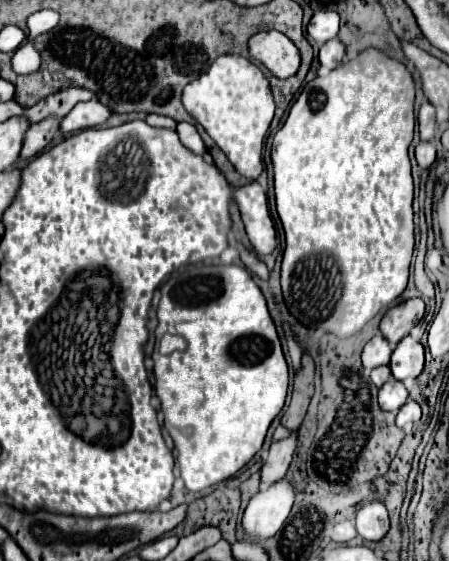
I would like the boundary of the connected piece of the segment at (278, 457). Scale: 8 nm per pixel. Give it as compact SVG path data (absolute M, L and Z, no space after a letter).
M293 431L287 439L271 445L269 457L261 467L261 489L267 489L269 485L273 485L285 477L293 451L295 451L295 443L297 443L297 439L295 439L295 431Z

